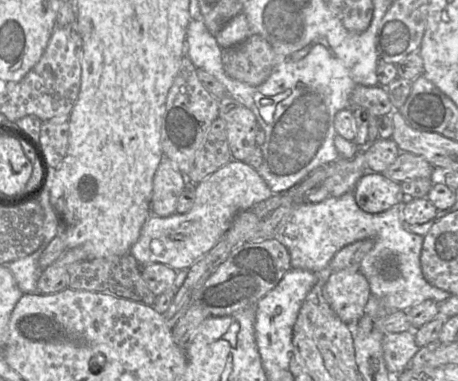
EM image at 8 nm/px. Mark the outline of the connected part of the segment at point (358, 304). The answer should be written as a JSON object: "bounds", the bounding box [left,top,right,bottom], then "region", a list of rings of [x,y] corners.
{"bounds":[323,269,372,326],"region":[[[343,269],[328,277],[323,286],[323,296],[344,323],[354,326],[366,312],[366,304],[372,295],[367,279],[359,270]]]}

